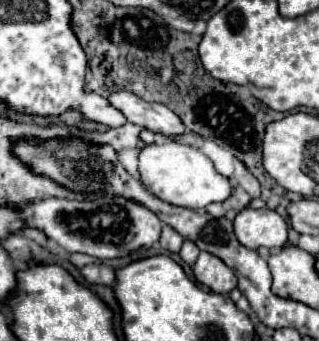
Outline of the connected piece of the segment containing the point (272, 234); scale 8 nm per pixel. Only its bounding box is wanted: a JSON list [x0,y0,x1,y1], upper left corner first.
[235,209,287,249]

